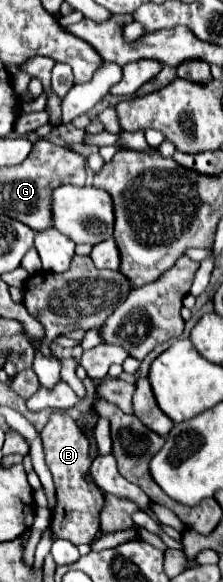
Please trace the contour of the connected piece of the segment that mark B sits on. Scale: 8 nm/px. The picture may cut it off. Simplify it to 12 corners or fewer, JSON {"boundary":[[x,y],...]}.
{"boundary":[[69,415],[41,431],[57,487],[53,535],[91,543],[103,493],[89,441]]}

